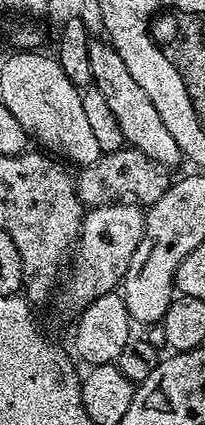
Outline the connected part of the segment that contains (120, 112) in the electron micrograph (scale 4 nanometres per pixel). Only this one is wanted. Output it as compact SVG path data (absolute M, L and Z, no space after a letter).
M108 41L90 42L87 57L91 57L91 73L93 74L92 86L103 93L111 113L115 113L115 121L119 121L119 129L123 129L126 144L141 150L143 154L155 163L160 163L166 169L173 169L177 162L182 162L183 156L175 137L163 125L163 117L159 117L159 109L151 105L151 97L139 89L135 77L127 73L127 65L123 65L123 57L119 57L117 50Z

